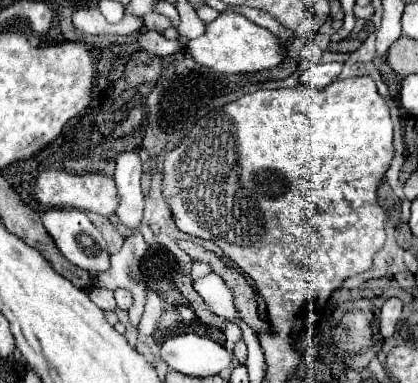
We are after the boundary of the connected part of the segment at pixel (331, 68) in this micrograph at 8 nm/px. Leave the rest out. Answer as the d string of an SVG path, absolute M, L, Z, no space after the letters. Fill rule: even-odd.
M318 63L318 65L312 65L308 71L304 71L300 81L310 89L324 89L340 75L342 67L344 63Z

